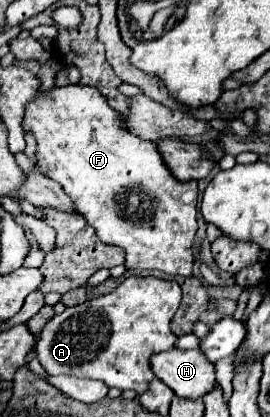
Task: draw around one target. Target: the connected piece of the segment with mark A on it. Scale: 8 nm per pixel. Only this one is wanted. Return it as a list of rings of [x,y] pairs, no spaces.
[[[129,277],[113,293],[93,297],[81,305],[67,307],[61,315],[55,315],[39,333],[35,355],[49,375],[91,377],[103,381],[107,387],[117,387],[121,391],[133,389],[137,395],[141,395],[145,393],[145,389],[149,389],[149,381],[155,377],[149,365],[151,355],[175,349],[177,337],[171,333],[169,323],[179,303],[181,287],[177,283],[163,281],[157,277]]]

